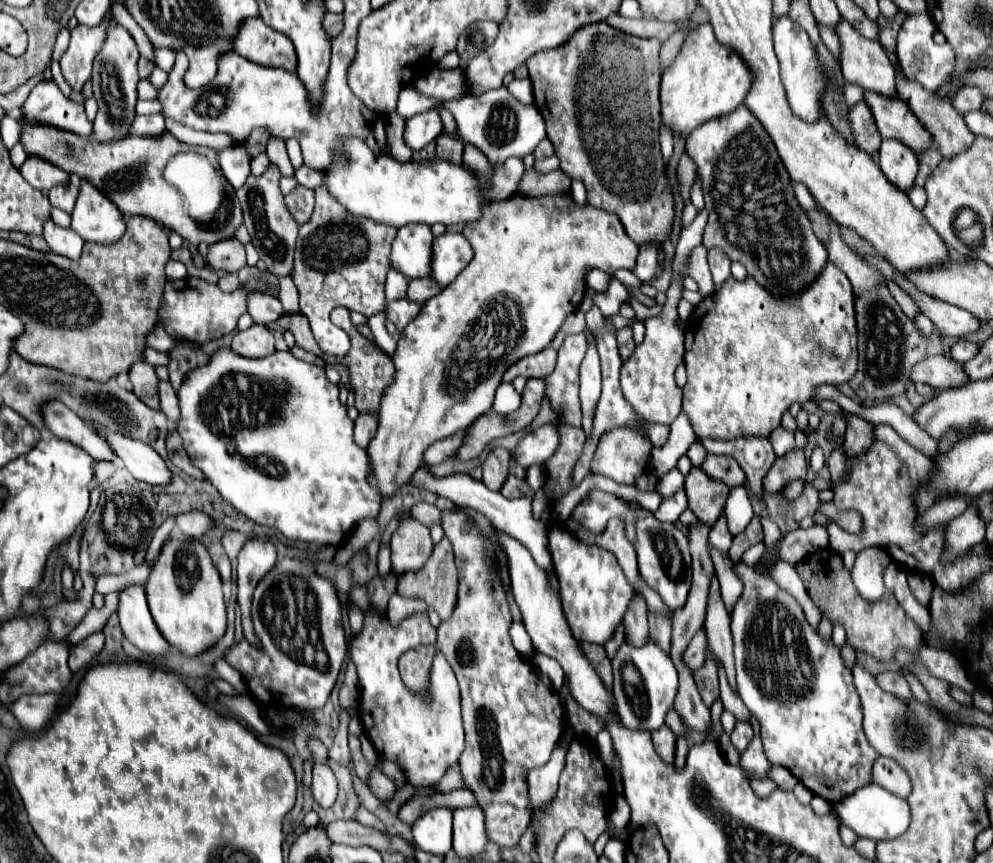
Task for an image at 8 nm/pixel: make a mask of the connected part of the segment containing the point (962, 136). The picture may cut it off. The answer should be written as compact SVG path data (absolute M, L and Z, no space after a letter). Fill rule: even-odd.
M896 73L896 81L898 81L898 97L910 105L910 109L916 113L916 117L922 121L922 125L932 133L932 137L940 145L940 153L944 159L950 159L950 157L966 151L972 145L976 135L966 127L962 115L950 103L940 103L934 97L934 93L922 89L916 81L906 79L902 73Z

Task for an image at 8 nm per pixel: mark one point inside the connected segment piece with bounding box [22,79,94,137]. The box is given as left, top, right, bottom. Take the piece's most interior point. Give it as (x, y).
(47, 104)

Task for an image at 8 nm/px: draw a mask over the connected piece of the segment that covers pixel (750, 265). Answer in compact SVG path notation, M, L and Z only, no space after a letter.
M740 105L734 113L694 129L686 139L686 153L696 163L708 211L702 245L718 247L730 261L742 263L774 297L796 297L812 285L828 263L826 247L816 239L794 195L792 179L760 121Z

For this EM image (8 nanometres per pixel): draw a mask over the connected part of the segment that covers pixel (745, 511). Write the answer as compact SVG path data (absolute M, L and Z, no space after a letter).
M740 485L738 489L732 489L726 505L726 519L728 519L728 529L732 535L738 535L746 529L746 525L750 523L754 511L752 511L752 501L750 501L750 491L746 485Z

